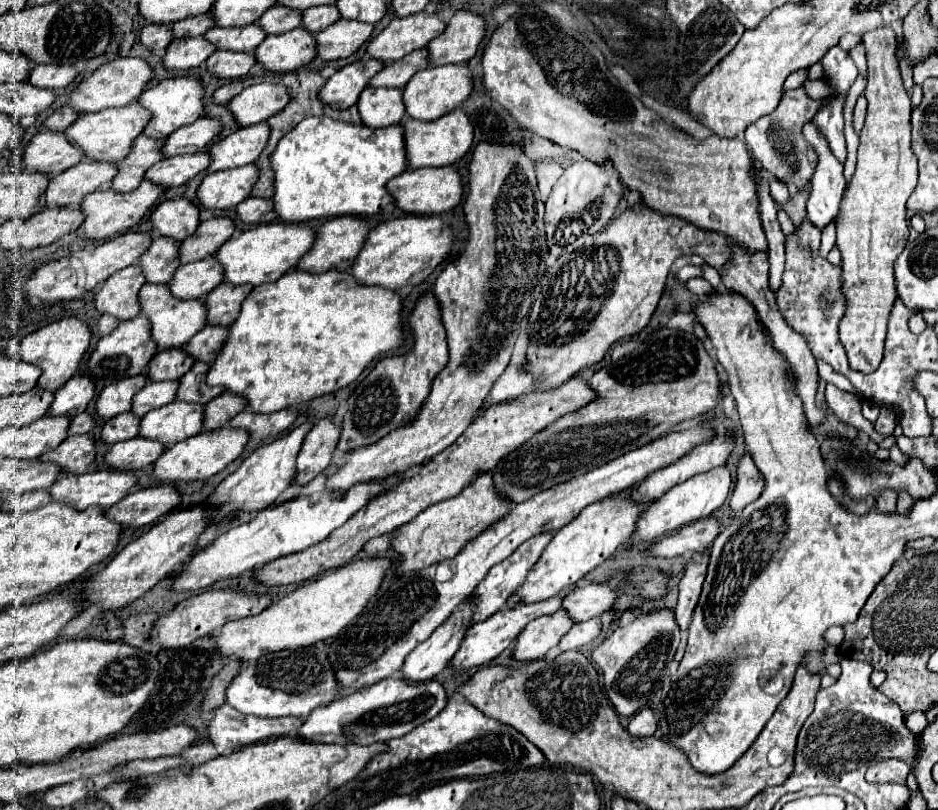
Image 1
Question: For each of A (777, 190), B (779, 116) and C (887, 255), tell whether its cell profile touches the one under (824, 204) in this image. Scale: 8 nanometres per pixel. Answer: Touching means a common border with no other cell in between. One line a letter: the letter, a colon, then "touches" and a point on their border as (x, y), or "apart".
A: apart
B: touches (812, 149)
C: touches (840, 203)

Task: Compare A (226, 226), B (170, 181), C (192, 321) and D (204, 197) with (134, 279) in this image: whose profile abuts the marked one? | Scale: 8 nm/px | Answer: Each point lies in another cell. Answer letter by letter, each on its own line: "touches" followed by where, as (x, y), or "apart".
A: apart
B: apart
C: touches (137, 298)
D: apart

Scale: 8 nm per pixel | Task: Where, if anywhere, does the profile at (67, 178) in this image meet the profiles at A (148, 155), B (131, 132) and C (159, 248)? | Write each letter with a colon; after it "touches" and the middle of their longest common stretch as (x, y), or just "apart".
A: touches (114, 174)
B: touches (98, 161)
C: apart

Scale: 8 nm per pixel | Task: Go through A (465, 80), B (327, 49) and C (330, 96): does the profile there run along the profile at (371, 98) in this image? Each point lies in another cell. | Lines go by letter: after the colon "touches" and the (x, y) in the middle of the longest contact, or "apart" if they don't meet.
A: touches (403, 103)
B: apart
C: touches (360, 94)

